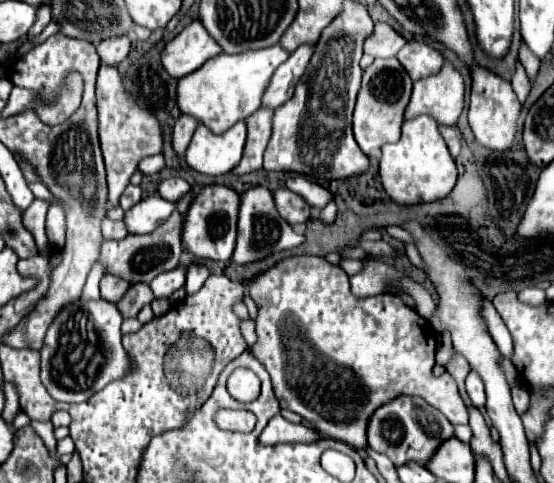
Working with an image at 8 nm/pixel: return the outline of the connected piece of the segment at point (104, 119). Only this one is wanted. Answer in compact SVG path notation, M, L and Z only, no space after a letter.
M106 65L100 67L96 81L96 105L98 105L98 137L108 173L108 203L110 207L116 207L122 191L130 183L120 181L120 177L132 177L132 173L138 169L140 159L162 151L162 131L152 113L140 109L136 101L124 91L116 67Z

